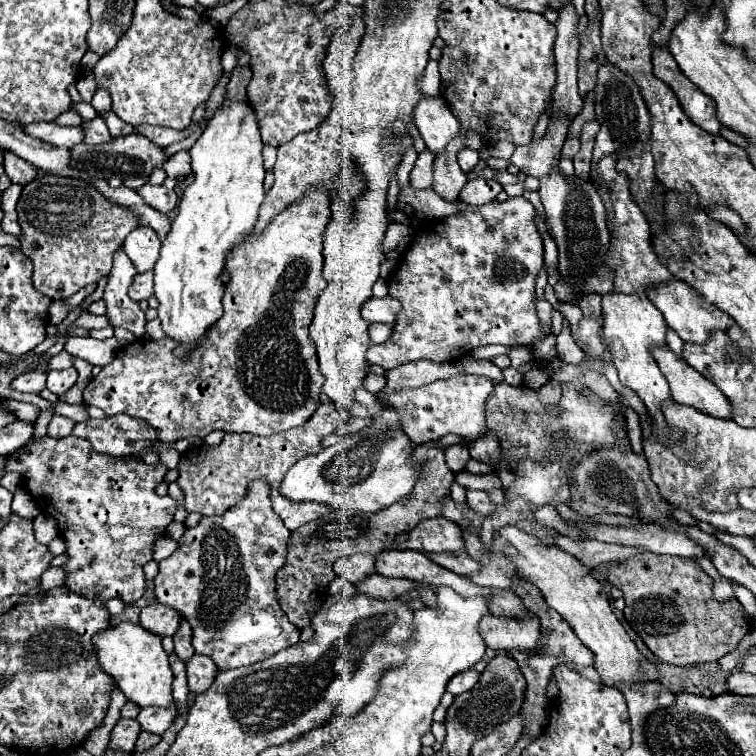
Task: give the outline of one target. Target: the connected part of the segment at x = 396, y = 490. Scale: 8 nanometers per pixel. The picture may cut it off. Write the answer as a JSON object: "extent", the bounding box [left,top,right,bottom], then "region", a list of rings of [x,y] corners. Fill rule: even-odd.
{"extent":[281,408,417,512],"region":[[[385,408],[373,424],[357,434],[345,436],[341,442],[325,448],[319,454],[301,458],[281,482],[281,494],[295,502],[323,502],[331,508],[349,512],[377,512],[399,498],[407,496],[417,482],[417,468],[411,462],[413,442],[401,430],[397,412]],[[385,448],[385,452],[377,452]]]}

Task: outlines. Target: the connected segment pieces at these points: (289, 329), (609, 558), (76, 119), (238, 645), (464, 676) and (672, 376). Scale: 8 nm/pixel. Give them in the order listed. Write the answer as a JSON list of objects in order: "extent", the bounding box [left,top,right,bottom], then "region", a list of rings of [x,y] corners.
[{"extent":[85,188,329,442],"region":[[[309,188],[309,192],[293,206],[289,206],[287,210],[283,210],[269,226],[263,234],[255,234],[249,232],[247,238],[229,254],[227,258],[227,270],[231,274],[231,280],[227,284],[227,292],[223,296],[223,318],[209,328],[209,332],[205,334],[205,338],[201,340],[201,346],[195,348],[189,358],[185,360],[177,360],[171,350],[175,348],[175,342],[171,338],[163,338],[163,340],[149,340],[149,338],[139,338],[137,342],[121,348],[115,354],[115,360],[107,366],[101,368],[101,372],[97,376],[93,376],[93,380],[87,384],[85,388],[85,404],[93,404],[97,408],[101,408],[105,414],[129,414],[135,418],[143,418],[147,420],[153,428],[159,430],[159,440],[163,442],[175,442],[181,438],[203,438],[207,434],[211,434],[213,430],[225,430],[225,432],[251,432],[257,436],[267,436],[267,434],[275,434],[275,432],[283,432],[295,426],[301,426],[303,422],[309,420],[309,416],[313,414],[313,410],[317,410],[319,406],[319,392],[323,386],[323,376],[319,372],[319,364],[317,364],[317,352],[313,348],[313,342],[309,338],[309,324],[313,320],[313,308],[315,308],[315,300],[319,298],[319,294],[325,288],[325,278],[321,276],[321,266],[323,266],[323,232],[325,226],[329,222],[329,200],[327,196],[319,190],[319,188]]]},{"extent":[555,536,645,566],"region":[[[557,536],[555,538],[555,546],[573,554],[577,560],[581,560],[583,564],[589,566],[599,566],[605,562],[617,562],[617,560],[625,560],[629,556],[641,554],[645,550],[641,548],[629,548],[629,546],[617,546],[617,544],[605,544],[605,542],[597,542],[597,540],[571,540],[567,536]]]},{"extent":[55,110,81,126],"region":[[[69,110],[69,112],[63,112],[61,116],[57,116],[55,122],[57,122],[59,126],[79,126],[79,124],[81,124],[81,116],[79,116],[77,112]]]},{"extent":[155,480,301,670],"region":[[[263,480],[249,484],[249,496],[229,508],[223,516],[201,518],[193,528],[187,528],[179,540],[177,550],[159,562],[159,574],[155,576],[157,602],[177,610],[183,620],[193,628],[193,648],[197,654],[207,654],[219,666],[219,670],[231,670],[261,662],[275,652],[299,644],[301,630],[293,626],[281,606],[277,604],[275,572],[285,564],[287,542],[291,532],[283,526],[279,516],[271,508],[269,486]]]},{"extent":[447,670,481,694],"region":[[[465,670],[465,672],[459,672],[459,674],[455,674],[451,680],[449,680],[449,684],[447,684],[447,690],[451,692],[451,694],[463,694],[463,692],[467,692],[469,688],[473,688],[473,684],[477,684],[477,680],[481,678],[481,674],[477,672],[477,670]]]},{"extent":[653,348,733,418],"region":[[[653,348],[653,358],[657,360],[663,376],[669,382],[671,396],[677,404],[693,406],[715,418],[733,418],[733,408],[721,390],[715,388],[707,378],[703,378],[685,360],[679,360],[669,348]]]}]

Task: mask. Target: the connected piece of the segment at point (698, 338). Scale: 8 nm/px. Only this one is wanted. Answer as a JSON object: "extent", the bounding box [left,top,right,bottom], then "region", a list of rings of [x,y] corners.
{"extent":[649,278,733,344],"region":[[[677,278],[649,290],[649,300],[653,300],[655,308],[661,310],[661,314],[665,316],[669,328],[673,328],[681,336],[683,342],[707,344],[707,340],[709,340],[709,336],[713,336],[713,332],[719,332],[719,330],[727,332],[729,326],[733,326],[733,320],[725,312],[721,312],[719,308],[709,304],[703,296],[699,296],[699,292],[695,288],[691,288],[689,284],[685,284]]]}

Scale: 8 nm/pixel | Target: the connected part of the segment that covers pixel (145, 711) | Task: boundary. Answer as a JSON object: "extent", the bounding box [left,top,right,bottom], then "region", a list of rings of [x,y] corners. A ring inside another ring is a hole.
{"extent":[137,704,177,734],"region":[[[171,704],[169,708],[141,708],[137,722],[141,724],[143,732],[153,732],[153,734],[163,734],[171,724],[173,718],[177,716],[175,704]]]}

